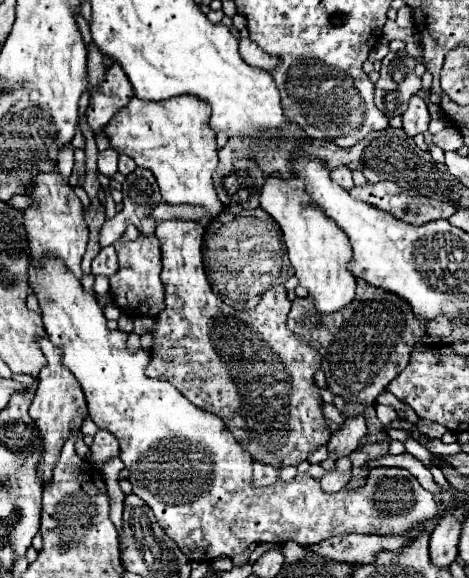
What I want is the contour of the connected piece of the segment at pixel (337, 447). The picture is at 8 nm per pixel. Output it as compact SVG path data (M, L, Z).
M364 416L358 418L348 418L344 428L340 428L340 432L332 434L328 446L328 458L324 462L320 462L320 466L326 472L334 472L334 464L338 458L342 456L350 456L350 452L354 452L362 440L362 436L366 436L366 422Z

